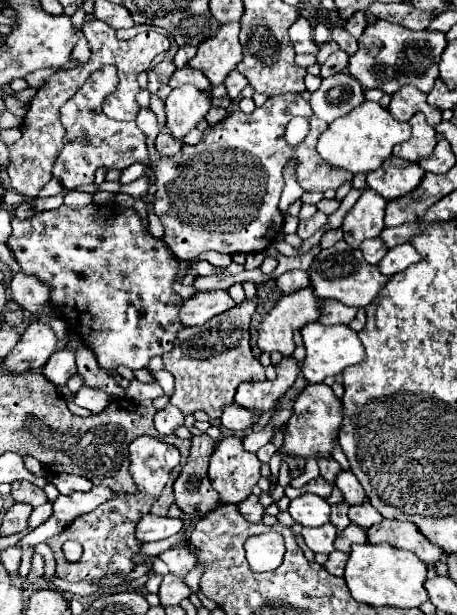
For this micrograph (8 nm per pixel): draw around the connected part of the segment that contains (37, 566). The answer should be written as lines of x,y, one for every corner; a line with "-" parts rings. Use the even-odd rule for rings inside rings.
33,554
33,560
31,560
31,572
27,574
27,582
33,584
37,578
43,576
43,558
39,554

